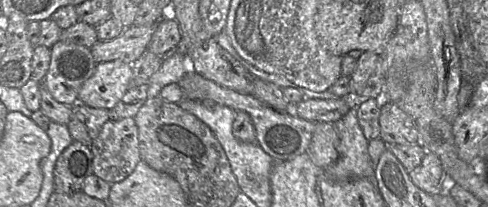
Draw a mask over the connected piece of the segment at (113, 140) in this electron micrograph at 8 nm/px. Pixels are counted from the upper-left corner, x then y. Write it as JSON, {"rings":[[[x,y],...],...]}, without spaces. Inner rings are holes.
{"rings":[[[134,118],[108,120],[91,144],[93,173],[110,184],[129,176],[141,161]]]}

